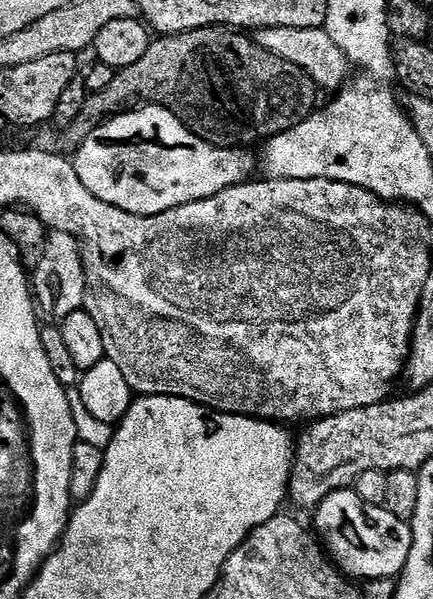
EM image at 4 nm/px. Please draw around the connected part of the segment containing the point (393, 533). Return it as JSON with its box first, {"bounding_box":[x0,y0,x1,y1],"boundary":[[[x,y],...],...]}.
{"bounding_box":[314,488,412,579],"boundary":[[[349,488],[326,496],[316,507],[314,517],[315,533],[322,539],[331,561],[349,579],[396,578],[403,574],[412,547],[412,528],[409,523],[398,520],[394,512],[384,506],[366,504],[355,489]]]}

